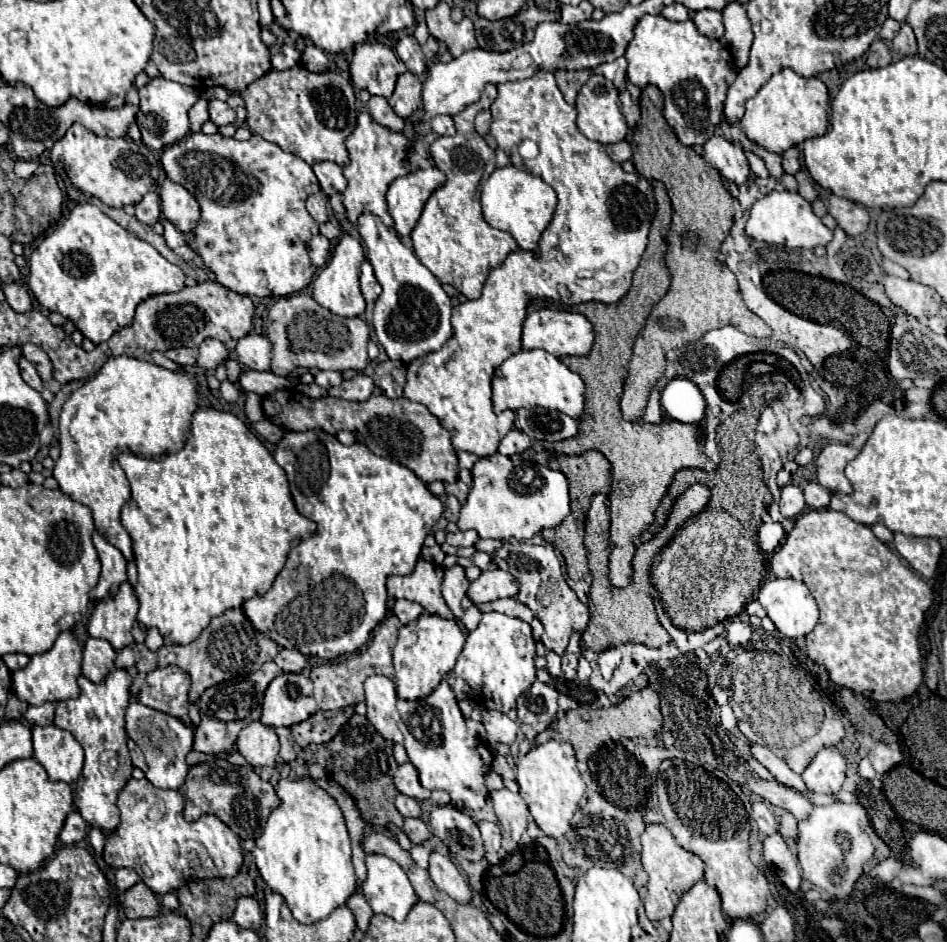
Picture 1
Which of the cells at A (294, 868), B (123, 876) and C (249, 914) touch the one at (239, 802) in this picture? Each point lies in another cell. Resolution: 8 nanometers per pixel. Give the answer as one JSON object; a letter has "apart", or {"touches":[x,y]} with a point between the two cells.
{"A":{"touches":[272,811]},"B":"apart","C":"apart"}

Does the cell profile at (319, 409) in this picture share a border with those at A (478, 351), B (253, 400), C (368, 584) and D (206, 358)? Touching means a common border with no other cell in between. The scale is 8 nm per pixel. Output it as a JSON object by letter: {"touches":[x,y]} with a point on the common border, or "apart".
{"A":{"touches":[435,417]},"B":{"touches":[262,408]},"C":{"touches":[393,460]},"D":"apart"}

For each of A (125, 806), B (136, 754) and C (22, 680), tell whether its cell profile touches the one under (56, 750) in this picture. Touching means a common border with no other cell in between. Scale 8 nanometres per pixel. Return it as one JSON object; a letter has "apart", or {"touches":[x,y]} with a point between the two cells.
{"A":"apart","B":"apart","C":"apart"}

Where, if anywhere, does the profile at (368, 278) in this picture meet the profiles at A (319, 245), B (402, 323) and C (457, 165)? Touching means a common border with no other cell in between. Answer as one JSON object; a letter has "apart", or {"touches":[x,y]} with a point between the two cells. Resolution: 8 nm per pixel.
{"A":"apart","B":{"touches":[378,295]},"C":"apart"}

